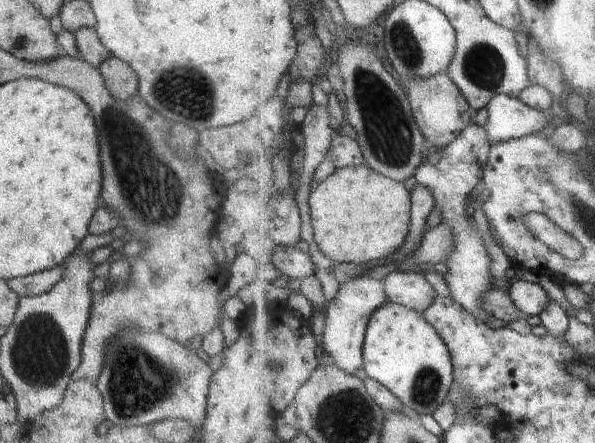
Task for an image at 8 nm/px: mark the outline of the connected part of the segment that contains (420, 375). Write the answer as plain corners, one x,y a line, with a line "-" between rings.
389,301
374,314
367,334
365,362
367,374
402,398
415,415
434,414
455,392
455,365
448,344
424,313
405,305

